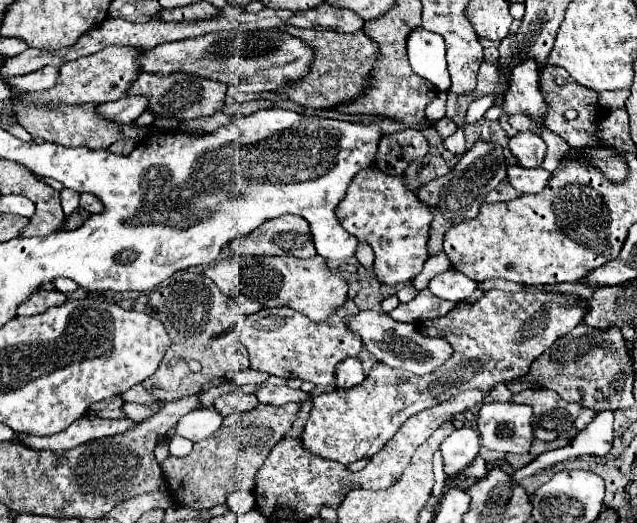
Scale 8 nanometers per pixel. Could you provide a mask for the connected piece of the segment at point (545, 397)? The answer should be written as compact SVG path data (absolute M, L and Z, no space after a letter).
M521 390L513 394L513 402L533 408L533 438L543 442L555 440L565 430L569 430L581 410L581 406L565 402L557 394L551 394L551 390Z

